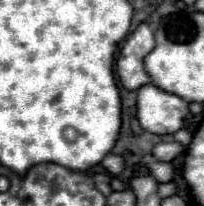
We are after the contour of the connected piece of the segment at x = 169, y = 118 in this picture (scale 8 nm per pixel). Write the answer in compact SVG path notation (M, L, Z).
M144 84L138 90L138 120L152 134L174 134L184 126L188 102L158 90L154 84Z

